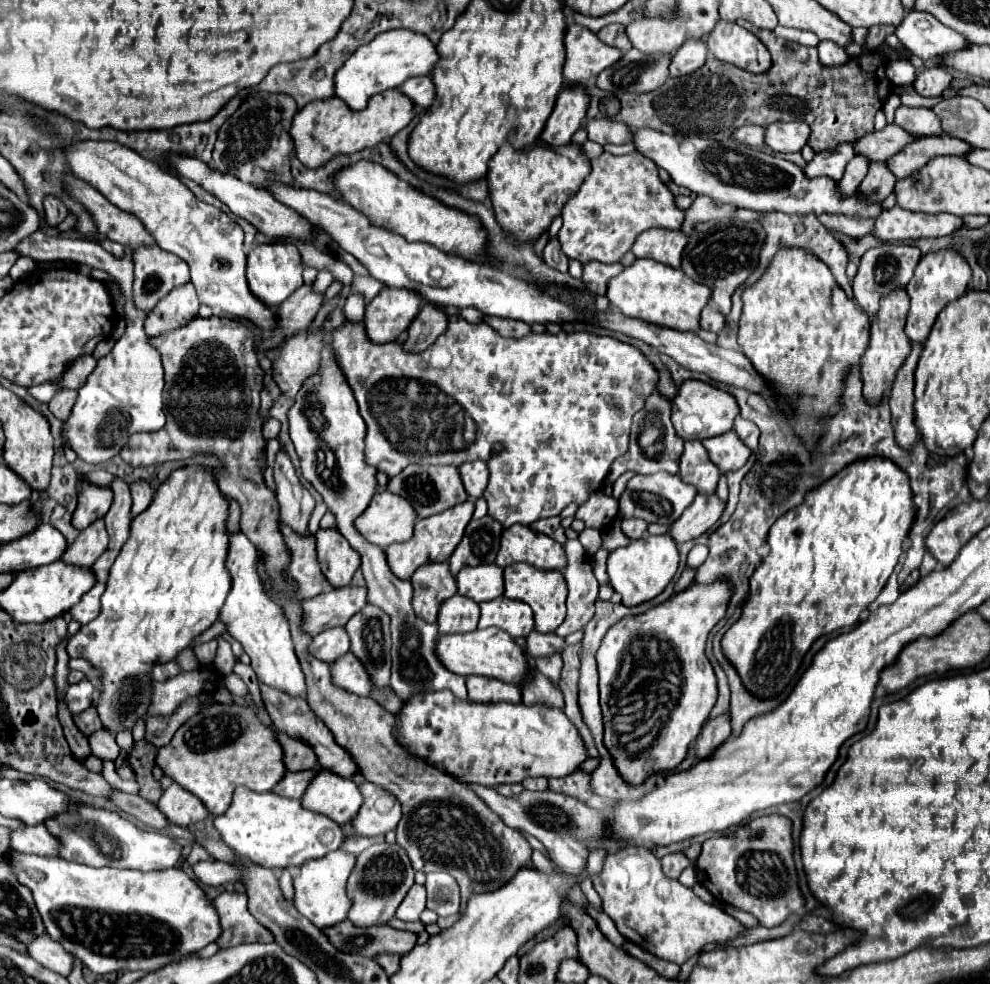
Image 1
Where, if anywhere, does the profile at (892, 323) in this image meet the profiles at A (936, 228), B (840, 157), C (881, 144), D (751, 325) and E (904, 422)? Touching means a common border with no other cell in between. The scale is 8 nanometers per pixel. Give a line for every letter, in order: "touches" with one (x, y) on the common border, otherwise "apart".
A: apart
B: apart
C: apart
D: touches (868, 340)
E: touches (899, 367)

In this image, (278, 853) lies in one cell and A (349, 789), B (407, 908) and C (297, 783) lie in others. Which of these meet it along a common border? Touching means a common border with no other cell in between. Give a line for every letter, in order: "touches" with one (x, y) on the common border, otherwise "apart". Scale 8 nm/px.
A: touches (320, 813)
B: apart
C: touches (285, 796)

